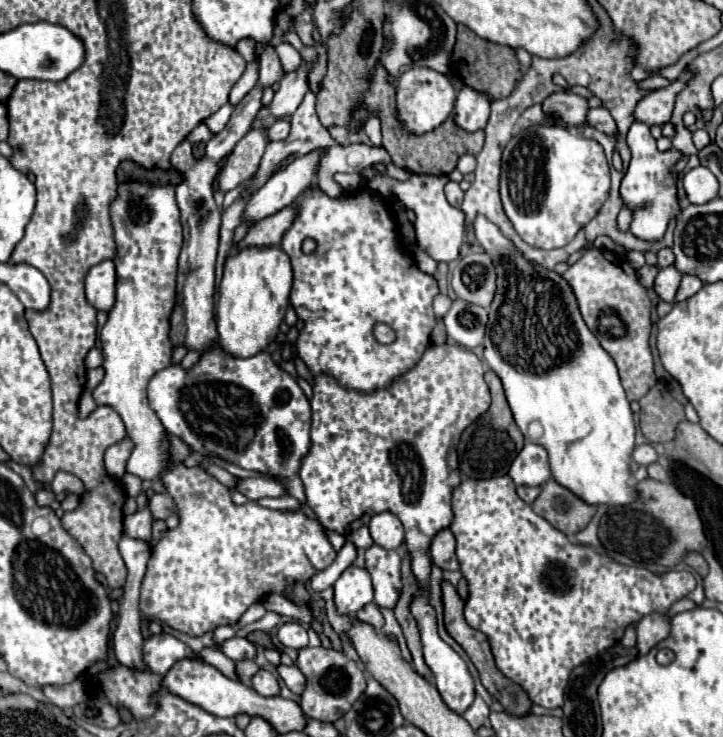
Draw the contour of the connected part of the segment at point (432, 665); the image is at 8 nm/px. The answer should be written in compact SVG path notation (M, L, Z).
M430 346L426 348L426 352L422 354L420 362L408 372L404 374L402 378L396 378L392 382L392 386L388 386L386 390L376 390L374 394L360 394L360 392L354 392L354 390L344 390L340 384L336 384L334 378L330 376L316 376L316 384L314 384L314 398L310 402L312 406L312 434L310 434L310 450L308 454L302 458L300 462L300 480L304 484L304 490L306 490L306 500L308 500L308 506L314 510L314 514L318 516L318 520L322 522L322 526L326 528L332 528L340 534L348 534L360 526L366 526L366 520L370 520L372 516L380 514L380 512L392 512L394 516L398 516L398 520L402 522L404 530L406 530L406 540L404 540L404 546L406 546L406 552L410 556L410 570L412 570L412 576L418 584L418 592L414 592L412 596L412 602L410 602L410 612L420 628L420 642L422 642L422 652L424 652L424 660L428 664L428 668L432 670L434 674L434 682L436 682L436 688L442 696L442 700L448 704L450 710L454 710L456 714L462 714L474 700L474 680L468 672L468 666L466 662L438 636L438 626L436 626L436 612L430 604L430 570L432 570L432 558L430 558L430 544L434 540L434 536L440 532L440 530L446 530L450 528L452 520L454 520L454 514L452 514L452 506L450 506L450 498L452 498L452 492L454 488L462 482L462 474L460 474L460 464L458 464L458 452L456 452L456 446L460 442L460 436L462 432L476 420L480 418L484 412L488 412L490 408L490 392L488 392L488 386L484 382L484 364L482 360L472 352L472 350L466 350L462 346Z

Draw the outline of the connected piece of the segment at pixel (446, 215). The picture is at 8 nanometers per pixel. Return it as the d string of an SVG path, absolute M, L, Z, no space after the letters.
M380 174L368 182L368 188L372 192L380 192L380 196L386 196L392 190L406 208L412 208L416 212L416 222L414 222L416 242L436 262L456 260L460 254L460 248L464 244L464 236L466 236L466 226L464 226L466 216L460 208L454 208L448 204L448 200L444 196L444 182L446 180L442 180L440 176L420 176L420 174L412 174L410 180L406 180L406 182L398 182L386 174Z

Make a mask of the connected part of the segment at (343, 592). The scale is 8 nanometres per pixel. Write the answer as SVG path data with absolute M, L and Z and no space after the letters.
M350 566L334 584L334 604L340 616L352 616L372 602L372 582L366 568Z

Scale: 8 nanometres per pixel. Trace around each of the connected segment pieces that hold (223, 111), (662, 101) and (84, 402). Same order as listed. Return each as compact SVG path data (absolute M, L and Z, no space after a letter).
M224 104L216 114L212 114L208 120L204 120L206 124L208 124L208 128L212 128L212 132L220 132L226 124L228 124L228 118L230 118L230 114L232 114L232 110L234 110L234 104Z
M684 68L682 74L676 80L672 80L666 88L658 88L646 94L642 100L638 100L632 118L648 126L664 126L672 118L672 108L678 92L682 92L688 86L692 76L694 72L690 68Z
M84 390L82 398L80 398L80 412L78 412L78 416L80 418L88 418L94 410L96 410L96 402L92 398L92 392L90 390Z

